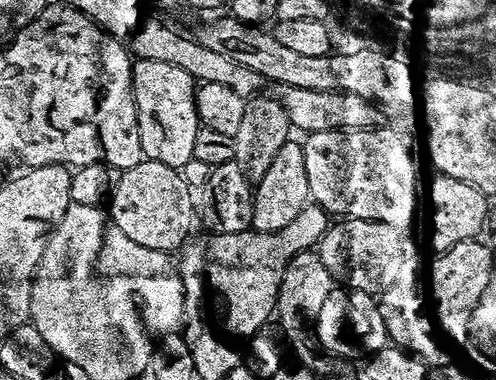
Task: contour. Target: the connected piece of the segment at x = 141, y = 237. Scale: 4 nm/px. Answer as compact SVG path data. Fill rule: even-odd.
M146 158L138 166L130 166L120 173L118 190L110 201L110 219L116 223L138 246L150 246L150 250L162 250L172 254L189 243L192 219L196 208L192 205L193 189L184 180L183 171L171 168L166 162Z

